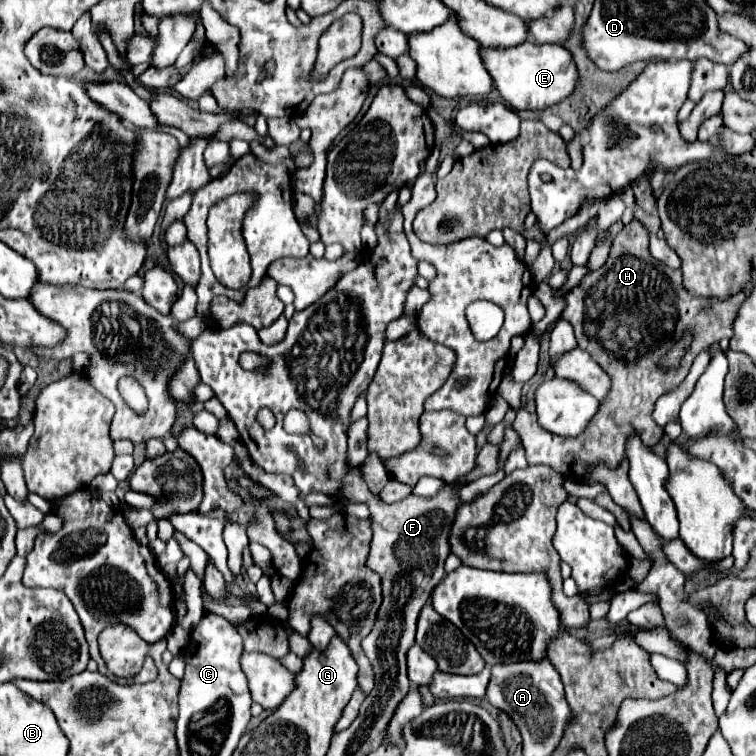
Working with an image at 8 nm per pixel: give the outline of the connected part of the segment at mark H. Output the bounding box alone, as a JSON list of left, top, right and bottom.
[496,221,746,481]

